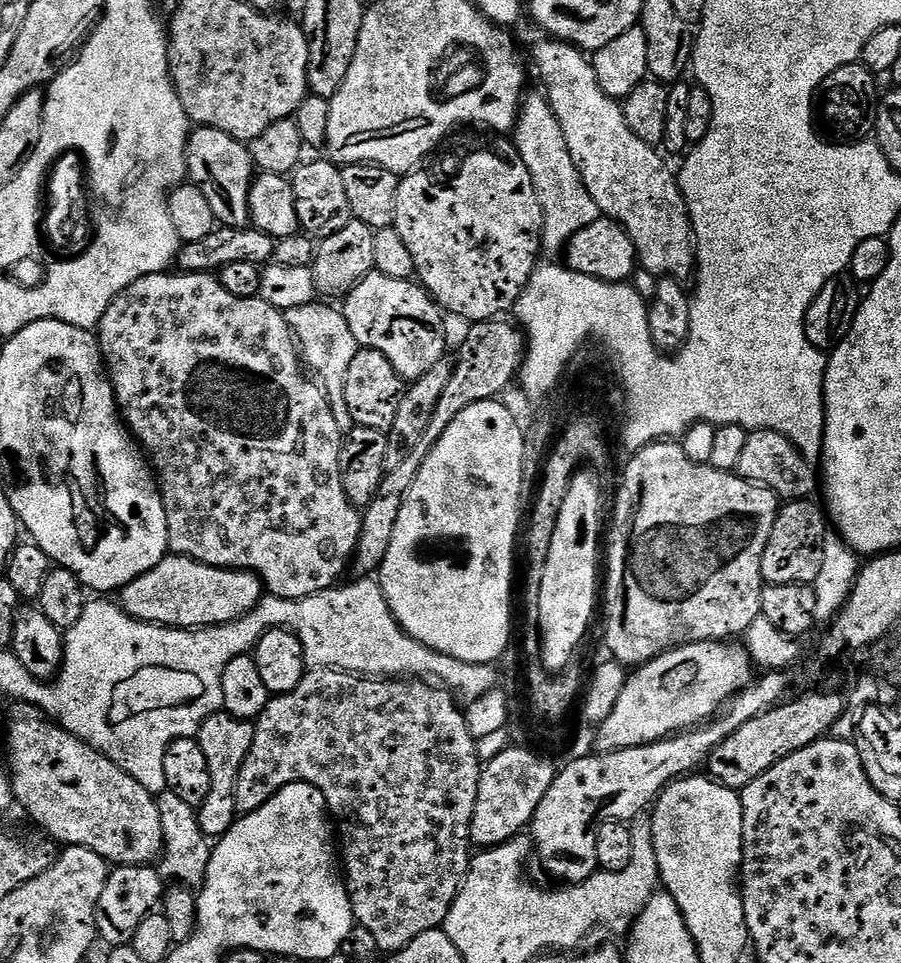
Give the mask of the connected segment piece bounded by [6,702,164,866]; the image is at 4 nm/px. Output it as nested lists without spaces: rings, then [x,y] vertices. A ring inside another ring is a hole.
[[[16,702],[11,707],[12,713],[8,716],[6,767],[12,781],[12,795],[15,803],[21,804],[28,811],[29,818],[38,827],[45,828],[40,830],[61,845],[82,846],[94,850],[112,866],[151,865],[159,861],[164,844],[157,797],[151,796],[138,782],[134,782],[134,778],[130,778],[130,774],[110,762],[110,758],[60,727],[57,721],[45,716],[33,704]]]

